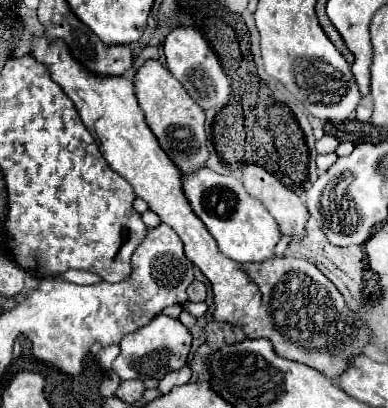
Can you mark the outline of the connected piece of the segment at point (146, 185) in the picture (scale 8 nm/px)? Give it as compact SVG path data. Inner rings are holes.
M33 36L29 54L47 66L53 82L59 84L73 100L83 124L97 140L97 146L111 170L121 174L133 186L135 196L143 198L161 222L179 234L185 244L187 258L213 286L213 316L217 320L239 324L247 338L271 340L275 352L287 360L307 364L315 370L335 370L335 378L345 370L345 364L353 358L353 354L361 354L361 348L367 344L367 334L359 332L363 326L361 318L345 306L341 292L325 274L319 272L315 264L291 256L271 258L259 264L239 264L217 250L213 236L187 204L179 168L167 158L149 130L145 114L137 104L131 80L125 76L99 78L99 74L87 74L87 70L71 58L65 42L49 42L45 36ZM101 118L103 130L99 130L101 136L97 136L97 122Z

